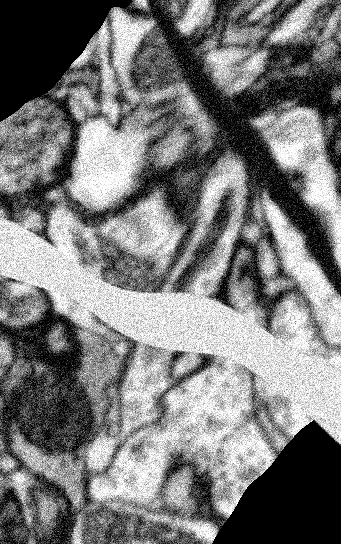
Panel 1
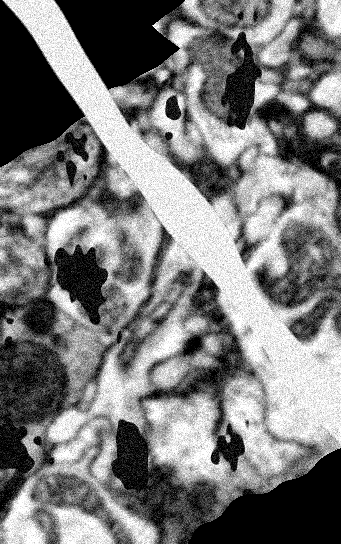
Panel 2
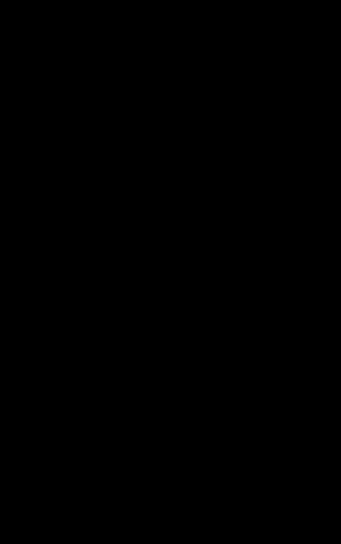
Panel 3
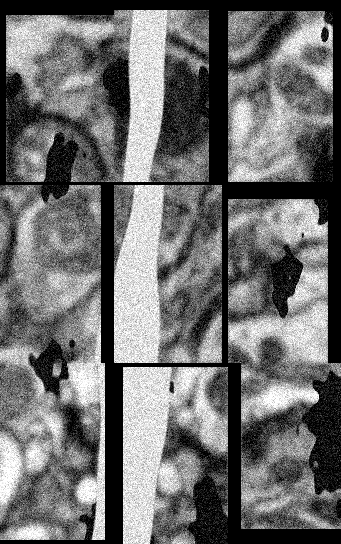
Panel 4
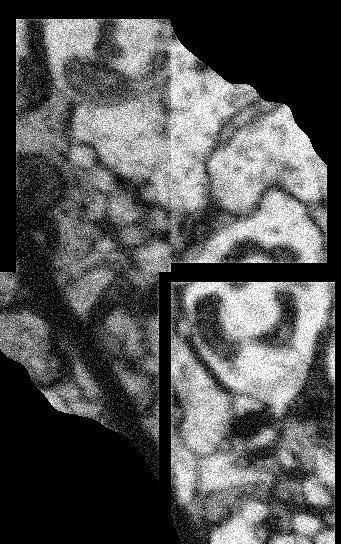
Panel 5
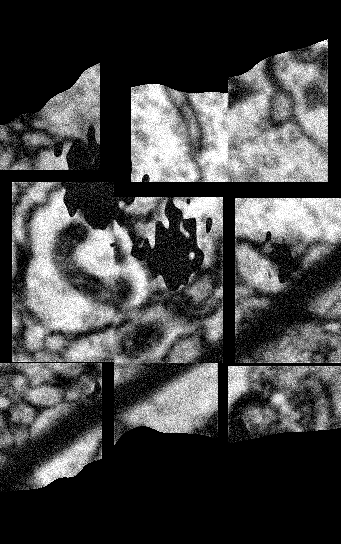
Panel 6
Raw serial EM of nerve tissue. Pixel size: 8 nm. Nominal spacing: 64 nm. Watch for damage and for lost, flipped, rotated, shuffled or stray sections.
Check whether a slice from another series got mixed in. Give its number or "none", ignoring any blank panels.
none

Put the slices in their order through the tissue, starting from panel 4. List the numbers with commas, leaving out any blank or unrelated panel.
4, 2, 1, 5, 6

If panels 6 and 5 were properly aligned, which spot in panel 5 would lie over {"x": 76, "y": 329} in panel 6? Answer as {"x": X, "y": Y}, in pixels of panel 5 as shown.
{"x": 235, "y": 383}

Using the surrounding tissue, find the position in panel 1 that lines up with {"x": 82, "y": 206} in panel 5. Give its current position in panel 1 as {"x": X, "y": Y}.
{"x": 97, "y": 393}

